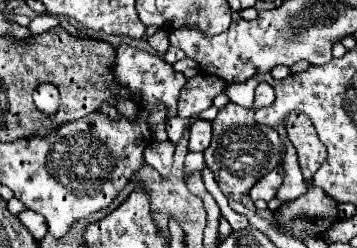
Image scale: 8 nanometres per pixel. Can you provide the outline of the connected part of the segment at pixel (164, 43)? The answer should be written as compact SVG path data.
M159 29L154 35L148 37L150 46L160 55L164 55L170 46L168 31Z

